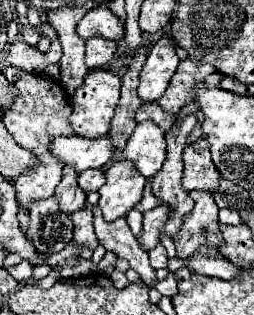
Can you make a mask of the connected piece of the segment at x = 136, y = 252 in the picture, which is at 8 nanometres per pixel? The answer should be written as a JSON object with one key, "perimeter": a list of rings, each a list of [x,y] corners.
{"perimeter":[[[89,205],[93,213],[93,227],[95,227],[95,235],[101,241],[101,245],[107,251],[115,251],[117,257],[123,257],[131,263],[131,267],[141,275],[143,283],[147,287],[153,287],[155,283],[155,269],[149,265],[149,255],[145,249],[141,249],[139,241],[133,237],[125,217],[117,219],[117,223],[107,223],[101,217],[101,209],[99,205]]]}

